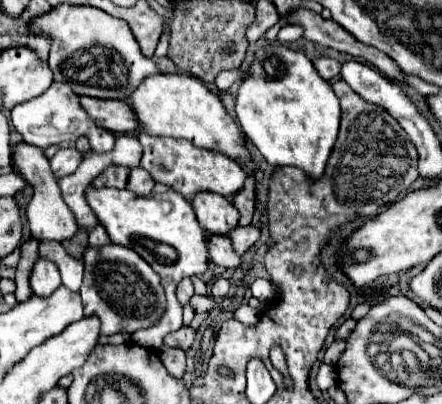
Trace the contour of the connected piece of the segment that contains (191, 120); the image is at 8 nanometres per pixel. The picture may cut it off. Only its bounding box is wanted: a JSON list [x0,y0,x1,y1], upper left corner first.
[130,73,256,171]

